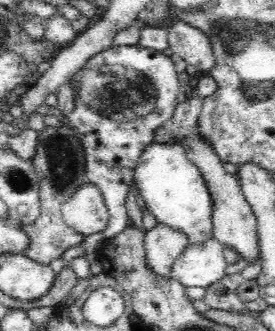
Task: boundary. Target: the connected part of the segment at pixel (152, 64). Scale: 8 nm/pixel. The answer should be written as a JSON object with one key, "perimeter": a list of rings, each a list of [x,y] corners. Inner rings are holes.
{"perimeter":[[[141,44],[109,46],[105,51],[93,55],[86,64],[74,75],[70,85],[75,86],[75,106],[68,115],[66,123],[74,130],[75,138],[83,150],[86,159],[86,178],[89,184],[101,191],[104,203],[109,210],[108,225],[103,231],[85,236],[83,243],[70,247],[63,254],[62,259],[70,263],[75,257],[94,253],[98,243],[123,231],[128,223],[129,215],[125,208],[125,195],[130,191],[131,181],[134,181],[134,172],[145,147],[153,142],[153,131],[161,127],[167,119],[171,120],[178,105],[177,94],[183,88],[178,73],[170,56],[161,51],[147,48]]]}

